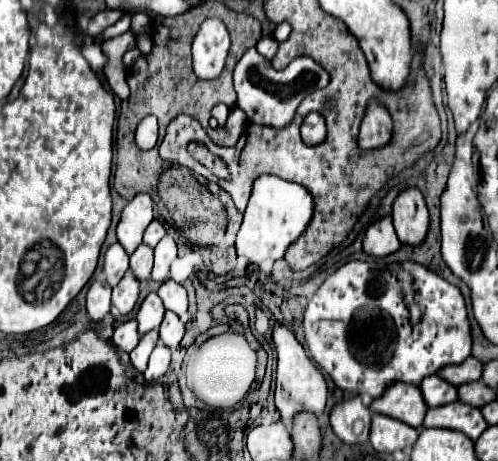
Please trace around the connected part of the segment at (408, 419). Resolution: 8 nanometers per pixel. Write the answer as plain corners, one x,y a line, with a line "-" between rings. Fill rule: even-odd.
389,385
389,389
377,397
377,401
371,401
369,409
373,413
389,415
393,419
405,421
411,427
421,427
427,405
421,397
419,387
415,385

